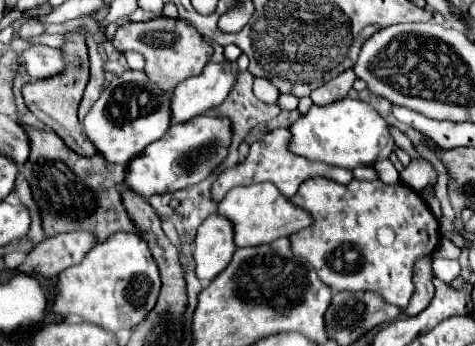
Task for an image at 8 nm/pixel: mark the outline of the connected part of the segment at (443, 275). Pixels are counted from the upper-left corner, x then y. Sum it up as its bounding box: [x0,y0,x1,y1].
[433,259,459,283]

